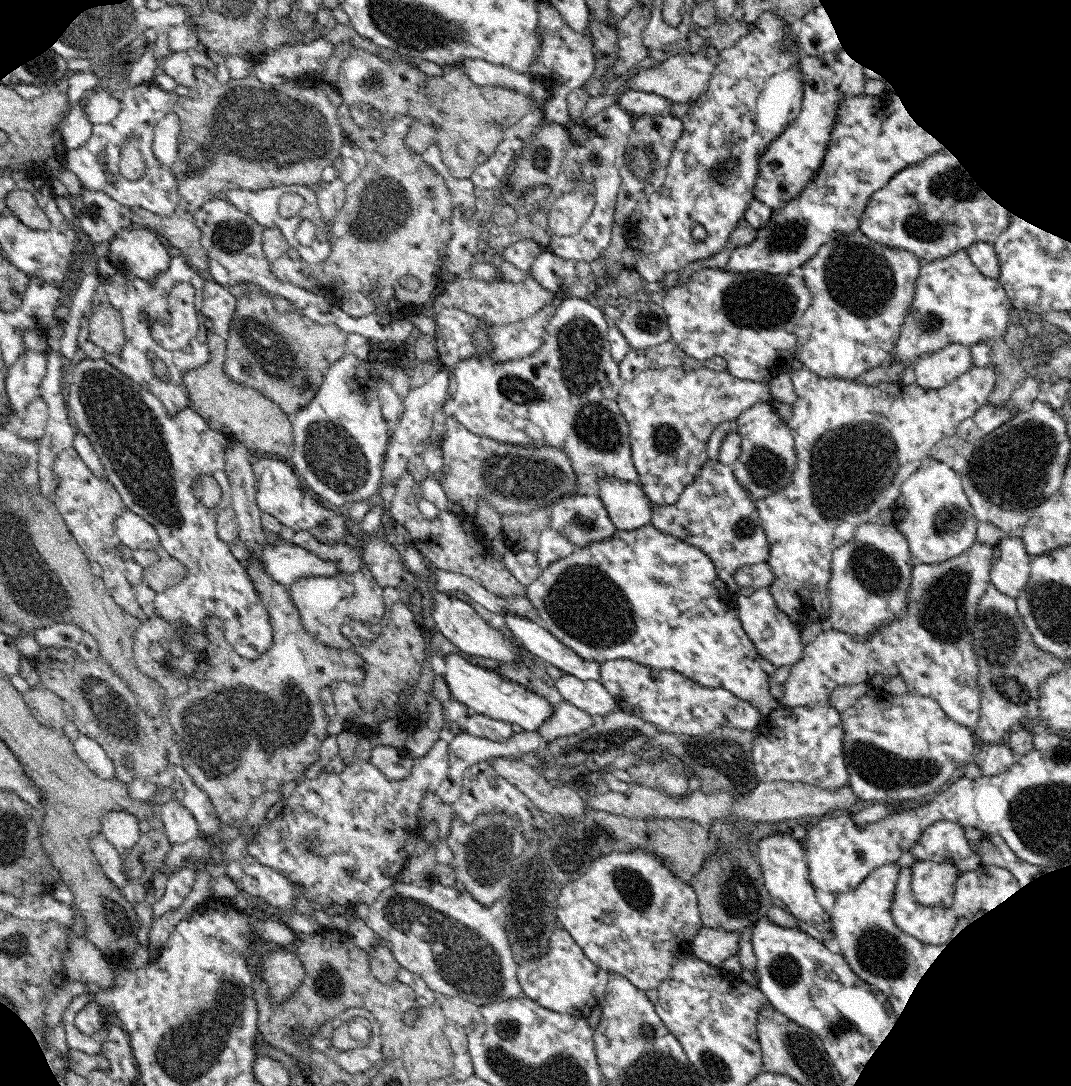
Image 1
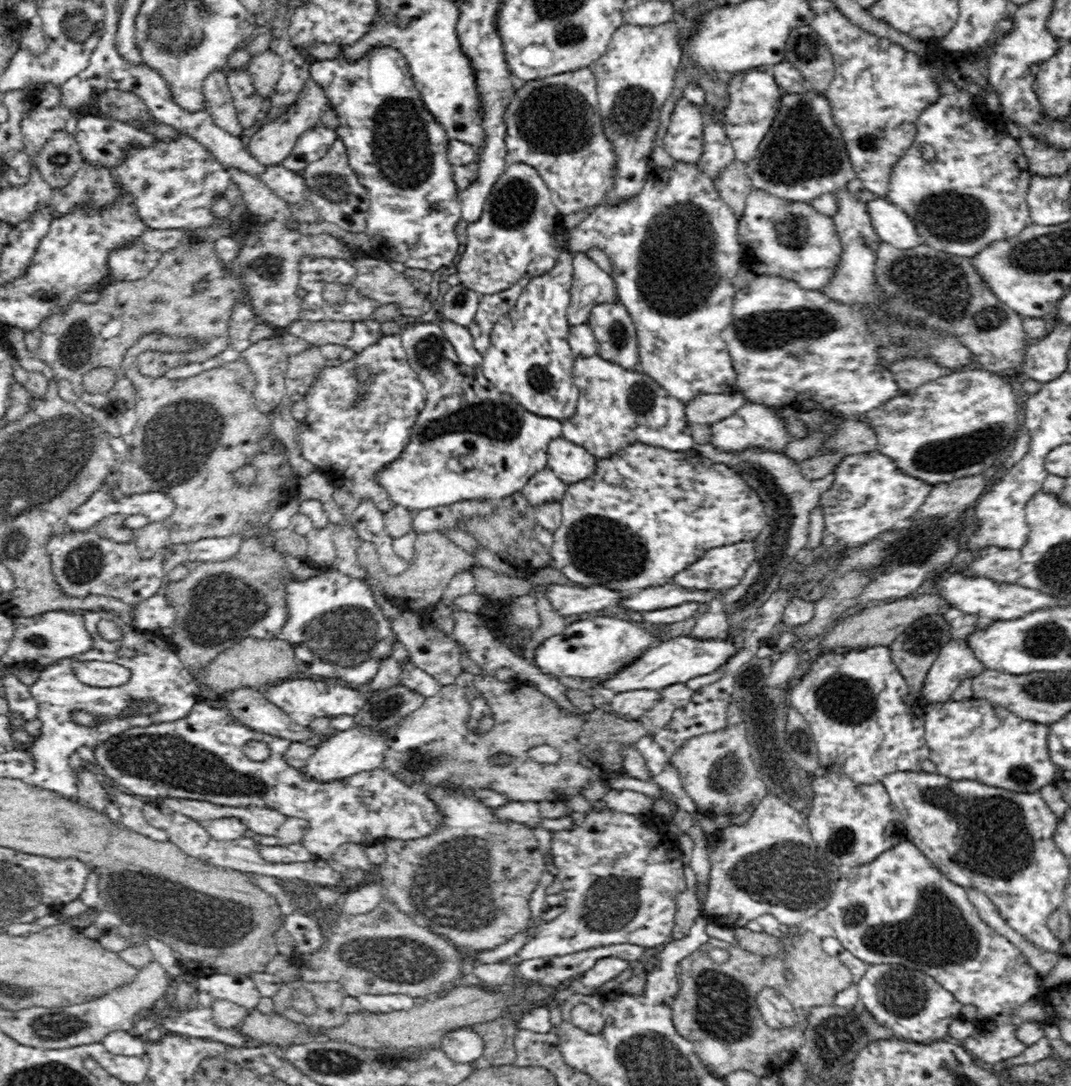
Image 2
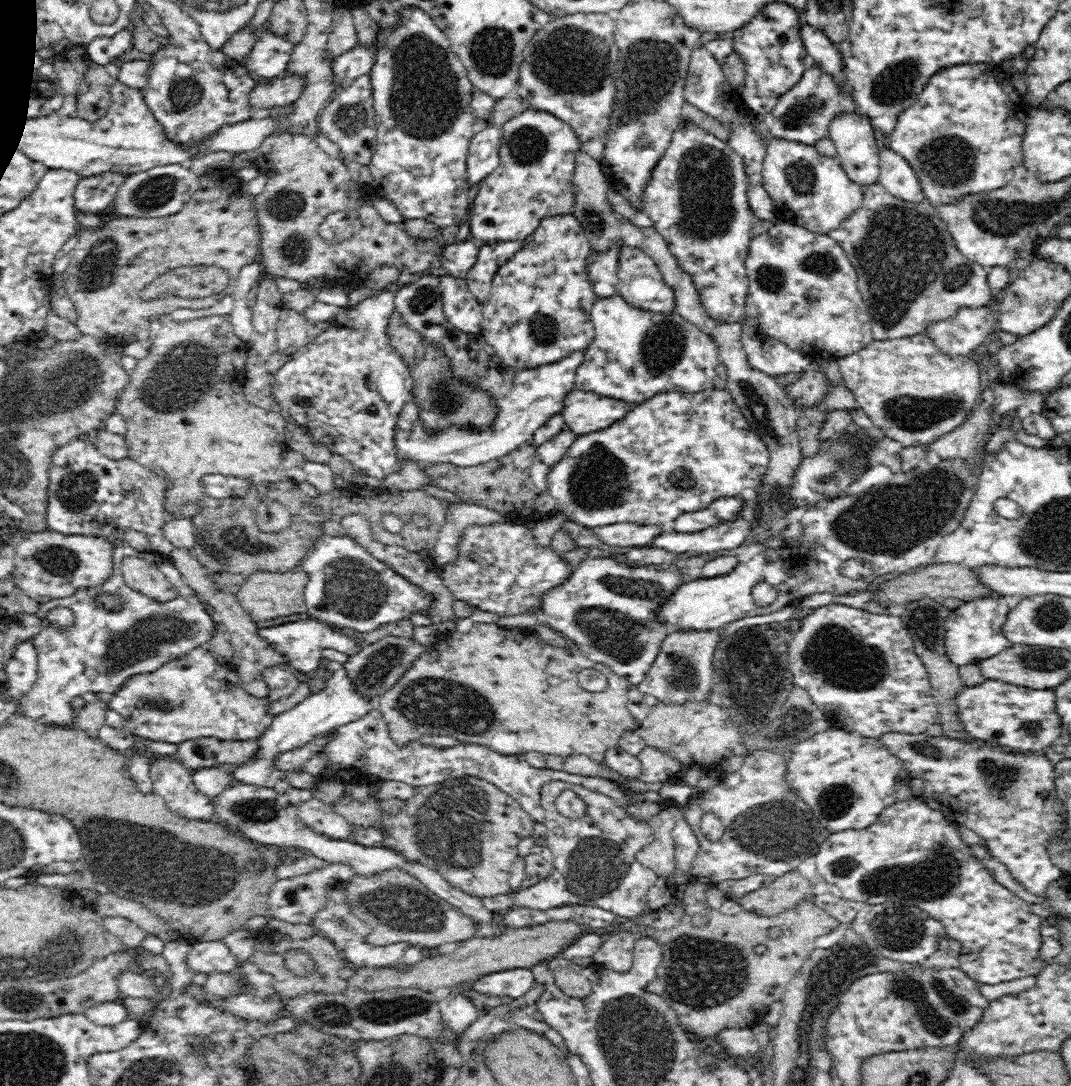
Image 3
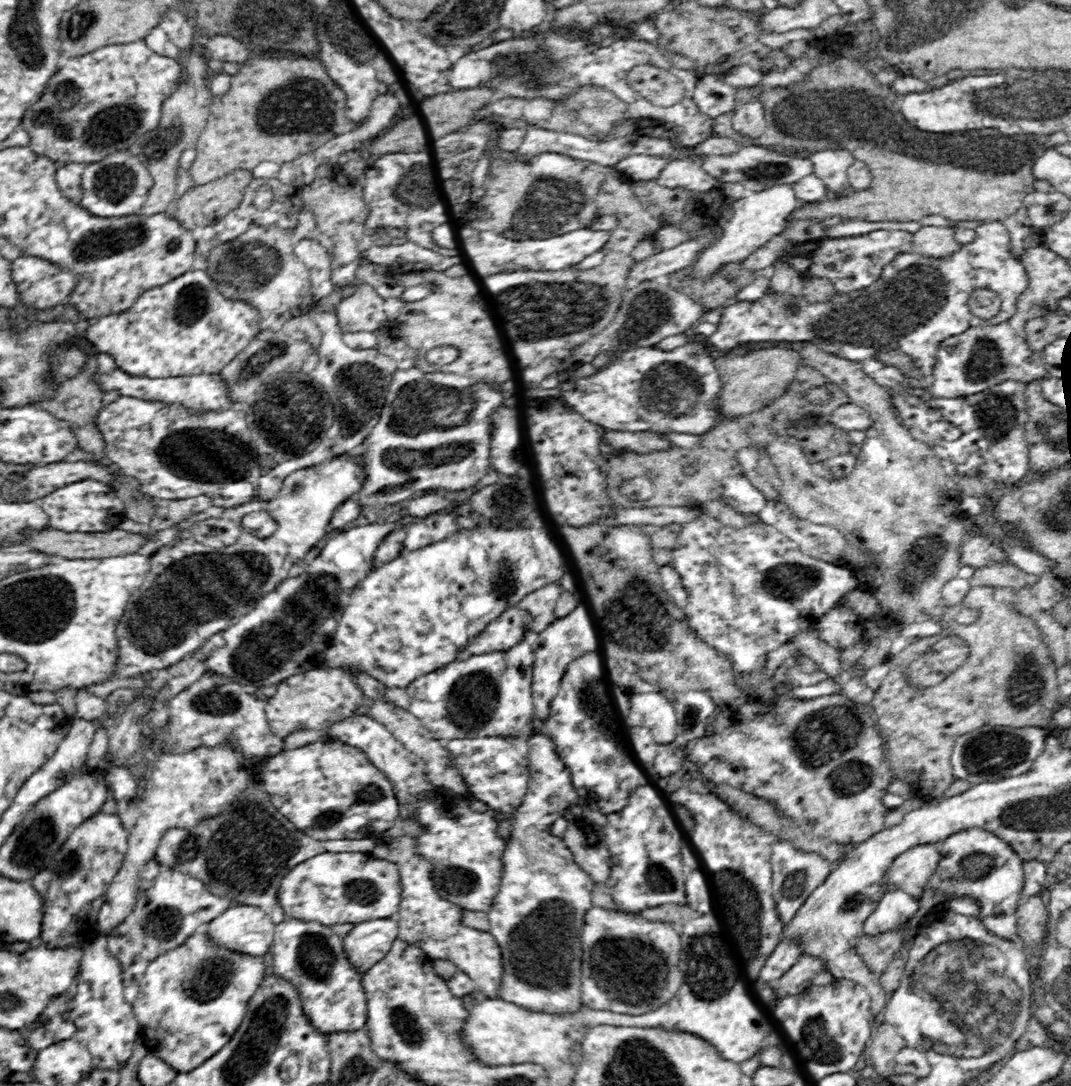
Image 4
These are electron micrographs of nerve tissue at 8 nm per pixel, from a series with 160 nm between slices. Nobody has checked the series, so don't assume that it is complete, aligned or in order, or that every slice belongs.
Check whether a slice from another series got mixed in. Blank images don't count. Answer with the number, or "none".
none

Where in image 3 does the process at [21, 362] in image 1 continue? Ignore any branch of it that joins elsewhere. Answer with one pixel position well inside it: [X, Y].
[106, 646]

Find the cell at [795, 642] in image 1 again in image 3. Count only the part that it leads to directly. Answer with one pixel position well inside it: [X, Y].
[769, 357]

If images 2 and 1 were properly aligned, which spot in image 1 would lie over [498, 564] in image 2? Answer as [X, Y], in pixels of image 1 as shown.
[491, 528]

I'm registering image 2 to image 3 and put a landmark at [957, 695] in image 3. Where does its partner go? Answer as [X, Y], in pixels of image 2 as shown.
[943, 727]

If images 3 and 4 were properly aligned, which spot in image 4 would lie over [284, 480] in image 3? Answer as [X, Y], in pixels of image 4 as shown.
[778, 493]

